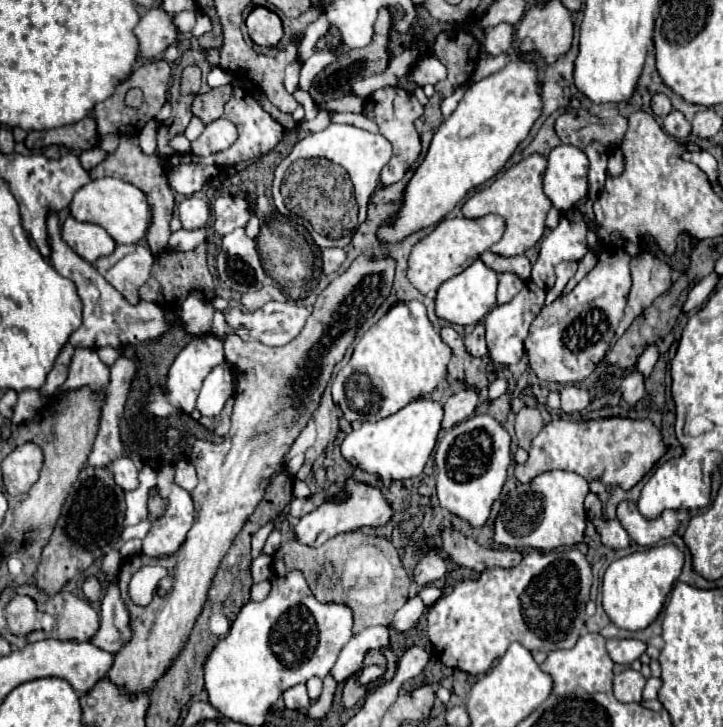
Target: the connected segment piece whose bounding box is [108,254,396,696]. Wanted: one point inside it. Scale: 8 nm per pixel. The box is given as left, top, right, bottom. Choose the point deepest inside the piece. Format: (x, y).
(277, 389)

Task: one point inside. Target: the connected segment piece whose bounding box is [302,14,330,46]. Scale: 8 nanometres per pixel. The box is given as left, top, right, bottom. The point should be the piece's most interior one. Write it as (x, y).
(320, 27)

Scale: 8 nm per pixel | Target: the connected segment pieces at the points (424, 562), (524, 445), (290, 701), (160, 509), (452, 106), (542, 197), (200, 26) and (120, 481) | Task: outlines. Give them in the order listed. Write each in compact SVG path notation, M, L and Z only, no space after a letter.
M426 554L418 560L414 568L414 582L418 586L426 586L430 582L440 580L446 574L446 564L438 554Z
M522 408L516 414L516 438L518 438L518 446L522 450L528 450L532 440L538 436L538 432L542 430L544 422L538 410L534 408Z
M304 684L292 686L290 690L286 690L286 694L282 694L282 698L284 698L284 704L288 710L304 710L310 706L310 698L306 694Z
M154 486L150 490L150 494L148 494L148 512L150 512L150 518L158 520L164 514L164 510L166 510L166 500L158 494L158 488Z
M458 88L452 96L448 96L448 98L442 102L442 116L444 116L444 118L448 118L448 116L456 110L456 106L458 106L458 102L460 102L462 96L464 96L464 88Z
M532 154L522 162L510 166L500 174L490 186L474 192L462 206L462 214L468 218L478 218L484 214L500 214L506 220L506 232L500 242L494 244L492 252L500 256L516 256L532 248L544 234L546 214L552 208L550 198L542 190L542 176L546 170L546 158L542 154Z
M198 14L198 20L196 20L196 26L194 26L194 30L190 32L190 36L192 38L200 38L204 32L208 32L210 30L210 20L208 20L208 16L204 16L204 14Z
M116 458L112 464L110 464L110 470L114 474L114 480L116 484L122 488L122 490L132 490L138 486L138 470L134 466L134 462L130 458Z

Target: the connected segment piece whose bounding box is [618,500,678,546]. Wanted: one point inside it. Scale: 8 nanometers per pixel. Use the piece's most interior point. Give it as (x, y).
(646, 532)

